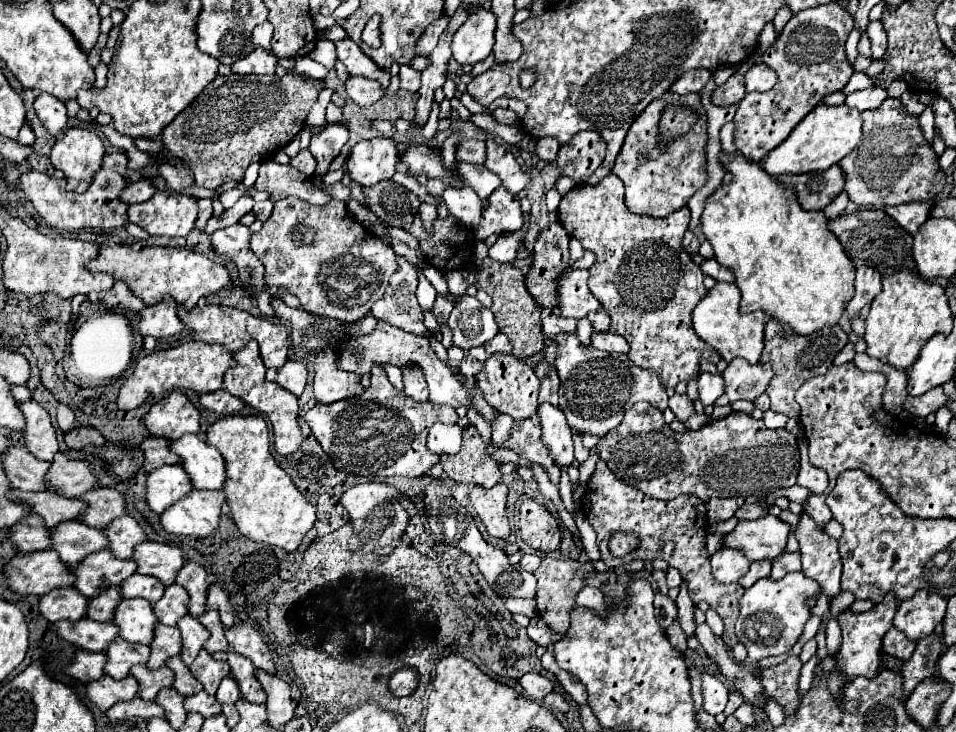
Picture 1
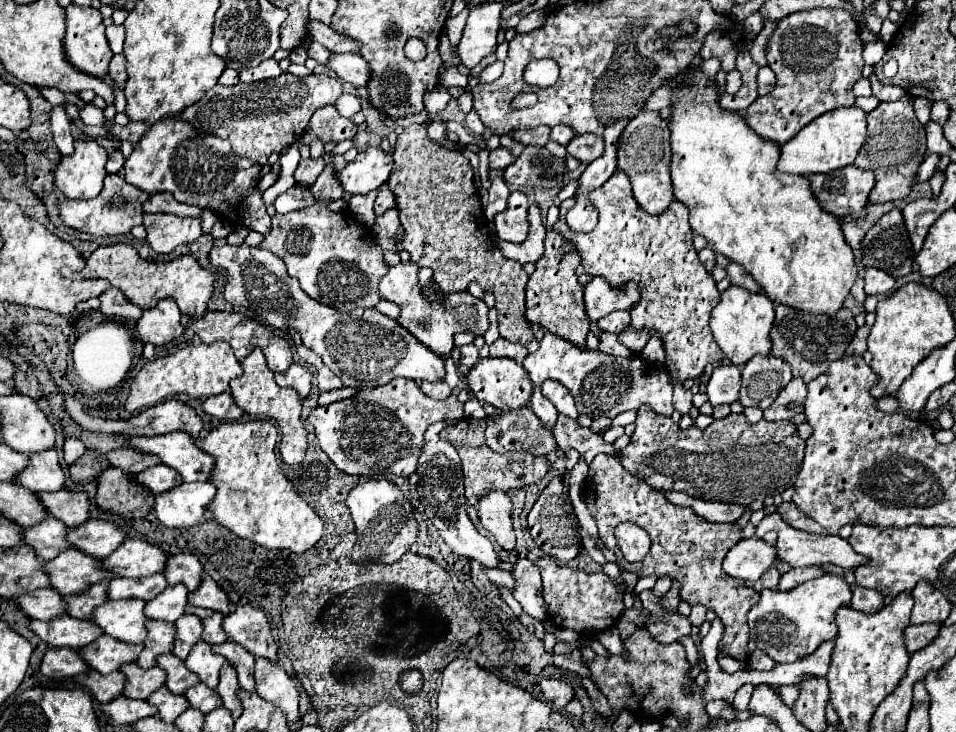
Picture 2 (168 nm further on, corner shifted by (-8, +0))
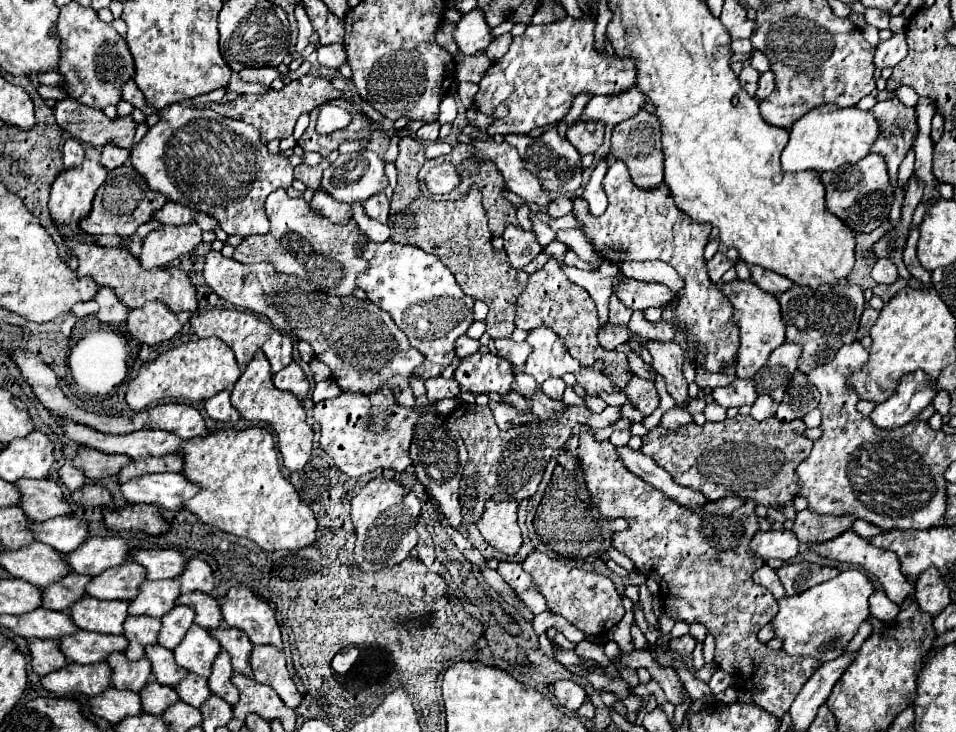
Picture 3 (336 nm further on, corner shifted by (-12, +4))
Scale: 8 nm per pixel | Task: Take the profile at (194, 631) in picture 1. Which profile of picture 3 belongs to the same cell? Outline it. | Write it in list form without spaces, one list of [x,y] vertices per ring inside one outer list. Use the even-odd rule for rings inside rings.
[[[174,607],[168,615],[162,617],[162,629],[158,635],[158,645],[166,647],[166,649],[174,649],[182,639],[184,633],[188,633],[188,629],[194,623],[194,613],[188,607]]]

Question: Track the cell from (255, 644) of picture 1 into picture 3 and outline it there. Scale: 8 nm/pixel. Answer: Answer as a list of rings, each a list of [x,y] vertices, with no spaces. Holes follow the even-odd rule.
[[[232,587],[222,603],[222,615],[226,625],[242,629],[254,645],[274,645],[276,649],[282,649],[274,611],[252,591]]]

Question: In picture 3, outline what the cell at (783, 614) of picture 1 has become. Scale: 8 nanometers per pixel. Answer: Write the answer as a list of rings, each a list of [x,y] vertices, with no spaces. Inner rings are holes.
[[[848,569],[836,575],[832,581],[814,585],[796,597],[784,595],[778,601],[780,611],[770,625],[774,627],[776,637],[782,639],[782,649],[788,655],[808,655],[820,663],[832,661],[844,653],[848,641],[858,633],[860,623],[870,615],[868,597],[872,591],[874,585],[864,573]]]

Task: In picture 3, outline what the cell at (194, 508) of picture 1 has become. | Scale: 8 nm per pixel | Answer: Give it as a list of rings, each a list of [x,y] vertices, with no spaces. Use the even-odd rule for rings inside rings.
[[[184,473],[144,475],[122,485],[122,495],[128,503],[152,503],[168,511],[180,511],[184,501],[192,499],[200,485],[188,481]]]

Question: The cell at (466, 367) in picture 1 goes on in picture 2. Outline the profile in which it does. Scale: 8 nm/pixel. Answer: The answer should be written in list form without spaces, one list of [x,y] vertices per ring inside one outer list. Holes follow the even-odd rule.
[[[462,345],[460,347],[460,363],[470,369],[478,361],[478,349],[476,345]]]

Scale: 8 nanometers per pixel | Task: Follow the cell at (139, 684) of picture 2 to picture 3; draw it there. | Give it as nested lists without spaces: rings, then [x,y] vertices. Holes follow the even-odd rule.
[[[112,653],[106,661],[114,669],[112,685],[116,689],[130,689],[140,693],[140,689],[150,681],[152,663],[146,657],[140,661],[128,661],[124,653]]]

